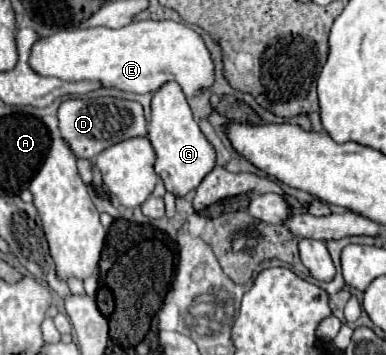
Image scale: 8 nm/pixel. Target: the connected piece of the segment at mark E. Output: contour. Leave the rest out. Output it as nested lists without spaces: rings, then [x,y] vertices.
[[[133,21],[121,29],[69,28],[43,35],[31,47],[29,65],[45,77],[53,75],[69,83],[99,81],[105,89],[129,93],[157,91],[163,83],[175,81],[185,95],[197,95],[213,83],[213,61],[203,39],[177,21]]]

